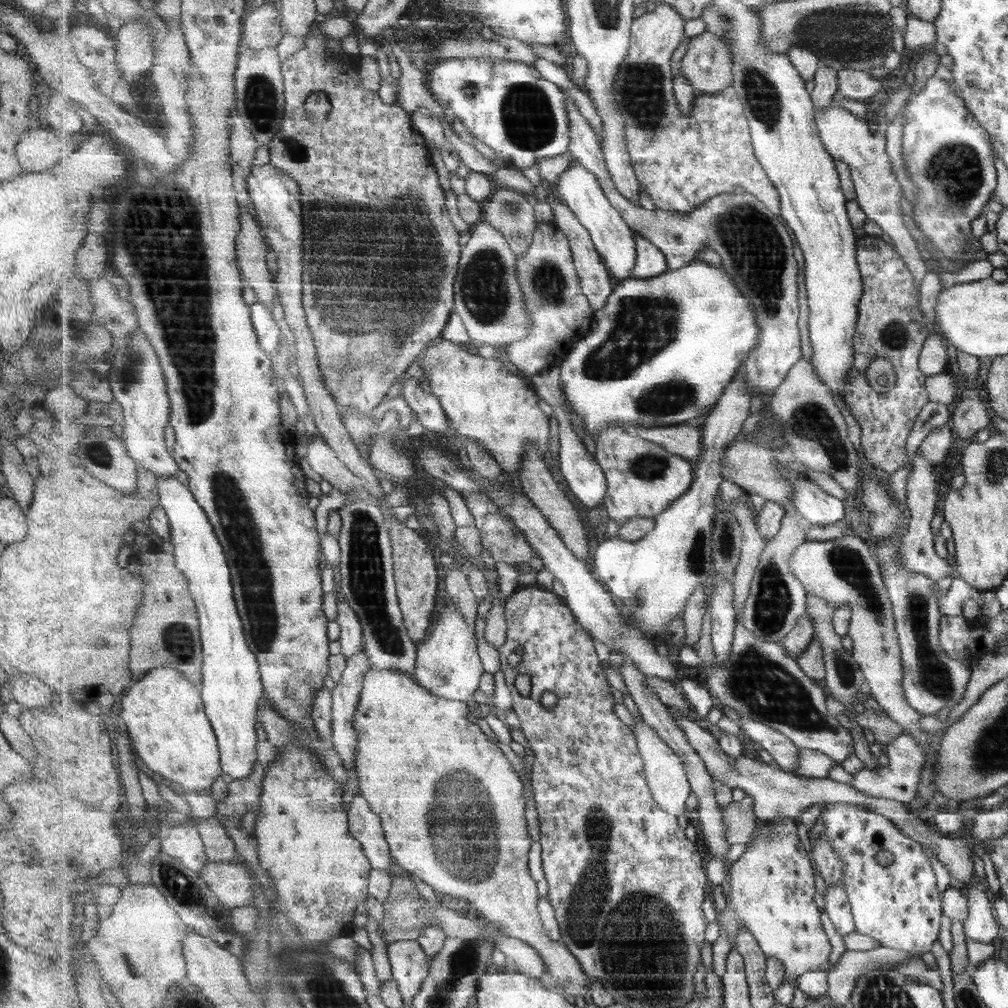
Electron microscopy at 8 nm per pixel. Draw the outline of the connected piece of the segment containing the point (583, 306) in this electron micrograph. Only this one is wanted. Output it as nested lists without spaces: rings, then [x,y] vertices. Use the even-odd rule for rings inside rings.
[[[543,222],[537,224],[533,238],[530,249],[517,261],[518,281],[533,326],[527,338],[505,346],[511,362],[530,378],[553,365],[560,367],[574,344],[591,330],[597,311],[583,293],[568,237],[554,222]]]

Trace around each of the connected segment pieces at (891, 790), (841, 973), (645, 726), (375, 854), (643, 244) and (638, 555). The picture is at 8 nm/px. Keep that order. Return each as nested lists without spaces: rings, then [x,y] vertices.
[[[901,733],[895,739],[886,744],[883,752],[886,757],[879,763],[878,768],[867,770],[865,768],[853,774],[850,786],[857,788],[859,792],[875,798],[885,798],[901,802],[907,806],[913,800],[915,787],[920,781],[920,772],[925,764],[925,755],[922,746],[908,734]]]
[[[883,945],[867,951],[847,950],[834,970],[828,972],[829,988],[826,999],[843,1007],[849,1002],[857,977],[879,968],[894,967],[913,958],[919,958],[919,954]]]
[[[643,719],[635,720],[632,729],[636,735],[637,744],[641,744],[640,755],[643,757],[644,774],[649,776],[649,787],[653,790],[654,799],[665,808],[665,812],[670,812],[675,816],[688,814],[686,802],[692,793],[692,786],[689,786],[688,774],[685,771],[684,760],[669,746],[659,733]]]
[[[361,794],[353,797],[347,809],[350,831],[364,845],[364,853],[370,858],[372,868],[387,870],[392,876],[397,876],[399,870],[391,860],[381,817],[372,811],[369,801]]]
[[[636,233],[638,257],[632,276],[636,279],[648,279],[663,275],[670,270],[665,253],[641,234]]]
[[[744,366],[735,375],[734,381],[725,387],[723,396],[717,401],[716,407],[707,415],[705,423],[701,428],[705,450],[700,458],[696,478],[692,488],[683,496],[672,502],[672,506],[665,512],[654,518],[655,528],[649,534],[638,541],[626,541],[619,538],[609,538],[601,542],[593,555],[592,573],[602,582],[607,590],[623,602],[624,614],[638,617],[638,628],[648,636],[659,636],[668,632],[669,624],[684,612],[687,601],[699,586],[709,585],[716,576],[716,564],[713,558],[713,531],[716,523],[715,496],[724,481],[722,475],[722,462],[727,449],[735,443],[735,438],[741,434],[745,420],[751,412],[751,384],[748,384],[748,377]]]

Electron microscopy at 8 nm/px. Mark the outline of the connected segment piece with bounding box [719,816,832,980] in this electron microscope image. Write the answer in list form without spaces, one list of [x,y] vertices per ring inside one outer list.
[[[778,816],[770,821],[775,825],[771,840],[754,839],[746,851],[732,863],[731,896],[721,914],[720,926],[726,928],[732,940],[732,950],[736,949],[736,938],[745,927],[759,941],[768,958],[778,958],[785,967],[786,978],[798,980],[801,975],[811,971],[829,970],[829,954],[832,944],[824,929],[823,911],[815,904],[815,874],[813,864],[807,856],[805,846],[797,835],[797,823],[789,816]]]

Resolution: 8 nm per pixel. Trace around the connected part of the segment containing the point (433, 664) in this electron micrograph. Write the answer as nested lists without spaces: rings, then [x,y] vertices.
[[[451,602],[439,612],[439,617],[431,628],[430,637],[419,644],[413,678],[433,695],[446,700],[467,701],[474,704],[479,682],[481,683],[485,674],[480,653],[477,652],[477,644],[475,628],[466,622],[465,617]]]

